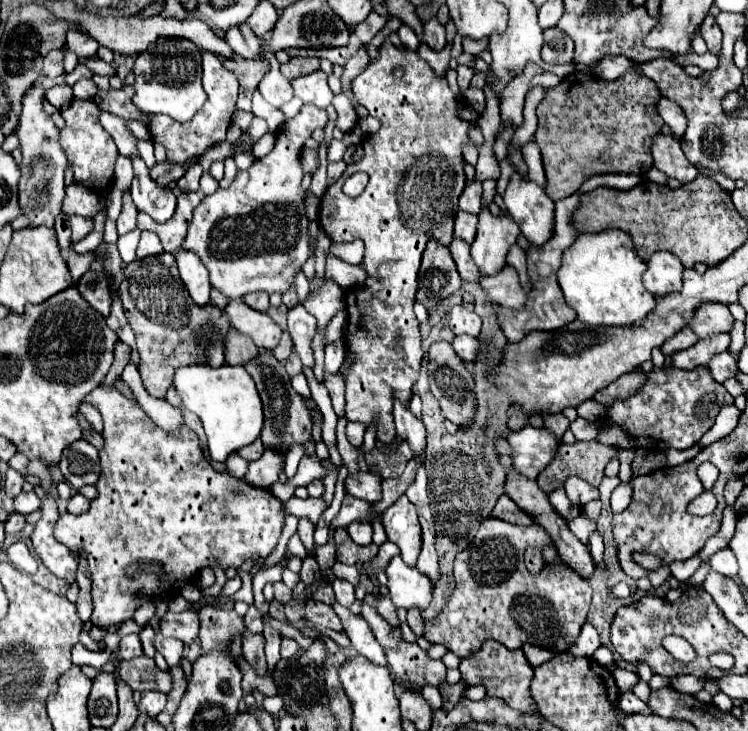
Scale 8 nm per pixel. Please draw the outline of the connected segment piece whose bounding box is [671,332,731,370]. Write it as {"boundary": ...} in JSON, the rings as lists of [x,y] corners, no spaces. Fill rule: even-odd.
{"boundary":[[[721,332],[719,336],[711,336],[711,338],[699,340],[699,342],[693,344],[691,348],[673,354],[673,356],[671,356],[673,366],[677,366],[677,368],[687,368],[687,370],[697,368],[697,366],[705,366],[713,354],[725,352],[725,350],[729,348],[729,342],[731,342],[731,338],[729,338],[727,332]]]}

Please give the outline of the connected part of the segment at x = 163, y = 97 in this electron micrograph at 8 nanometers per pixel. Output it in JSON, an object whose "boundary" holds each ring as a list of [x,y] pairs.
{"boundary":[[[157,38],[151,48],[143,50],[135,64],[135,94],[133,104],[147,114],[165,114],[175,122],[191,120],[199,108],[205,104],[207,96],[201,88],[201,54],[203,50],[195,48],[191,40],[185,38]]]}

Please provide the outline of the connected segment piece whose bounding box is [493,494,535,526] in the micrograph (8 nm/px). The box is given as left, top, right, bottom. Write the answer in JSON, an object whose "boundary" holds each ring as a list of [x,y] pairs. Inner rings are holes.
{"boundary":[[[503,494],[503,496],[497,500],[497,504],[495,504],[495,508],[493,508],[493,516],[495,516],[495,518],[501,518],[501,520],[505,520],[505,522],[509,522],[509,524],[521,524],[521,526],[531,526],[531,524],[535,524],[535,518],[529,516],[527,512],[519,510],[507,494]]]}

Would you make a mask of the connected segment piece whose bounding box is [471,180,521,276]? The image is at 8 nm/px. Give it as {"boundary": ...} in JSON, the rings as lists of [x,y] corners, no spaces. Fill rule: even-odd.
{"boundary":[[[495,180],[483,182],[483,200],[485,206],[479,212],[479,226],[477,226],[477,238],[471,244],[471,256],[477,264],[481,276],[497,274],[505,266],[505,256],[511,244],[515,244],[517,236],[521,234],[519,226],[513,222],[513,218],[501,216],[495,218],[489,212],[489,204],[495,198]]]}

